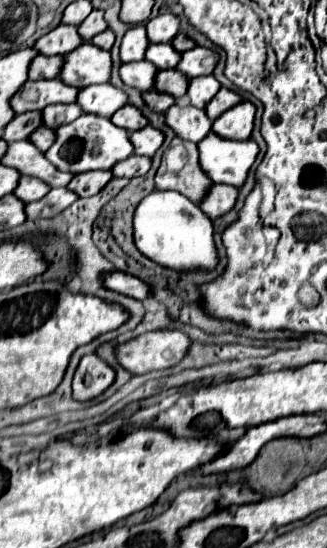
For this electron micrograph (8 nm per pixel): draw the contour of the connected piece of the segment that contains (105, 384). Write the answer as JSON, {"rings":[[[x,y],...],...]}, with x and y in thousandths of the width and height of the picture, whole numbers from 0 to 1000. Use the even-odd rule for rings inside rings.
{"rings":[[[287,644],[257,648],[232,670],[220,710],[226,728],[263,732],[281,724],[300,724],[312,714],[324,714],[349,695],[349,673],[324,666],[312,655],[300,655]]]}

